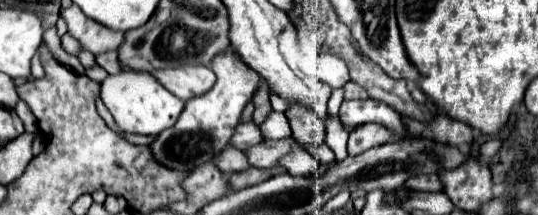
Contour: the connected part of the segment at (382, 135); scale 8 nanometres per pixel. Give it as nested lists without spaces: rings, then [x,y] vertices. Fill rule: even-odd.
[[[360,125],[358,129],[350,131],[350,139],[348,139],[348,155],[358,155],[364,153],[366,149],[378,147],[382,143],[392,141],[392,133],[380,125]]]

